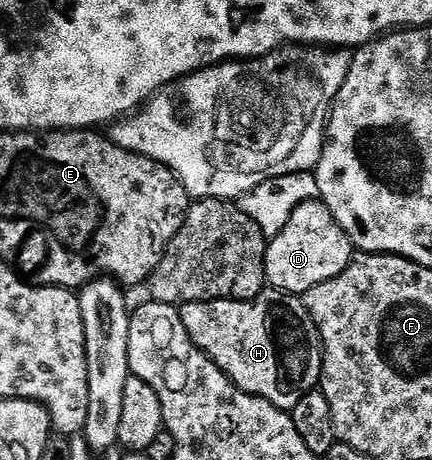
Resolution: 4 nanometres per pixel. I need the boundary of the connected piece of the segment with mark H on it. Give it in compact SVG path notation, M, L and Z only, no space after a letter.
M264 288L252 301L198 301L179 309L185 331L196 347L216 365L239 389L254 397L265 399L279 409L292 410L304 395L320 384L323 376L323 340L309 311L303 306L302 296L280 293L278 289Z

